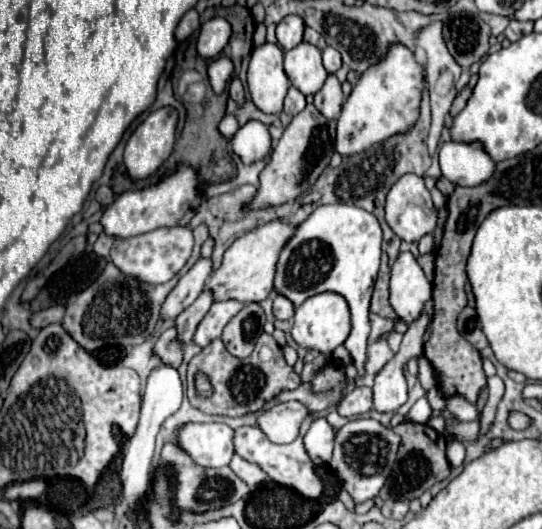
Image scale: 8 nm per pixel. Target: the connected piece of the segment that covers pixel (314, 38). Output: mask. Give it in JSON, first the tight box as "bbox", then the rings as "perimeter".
{"bbox":[304,28,328,50],"perimeter":[[[306,28],[306,32],[304,32],[304,40],[306,42],[310,42],[310,44],[314,44],[314,46],[318,46],[320,50],[324,50],[328,44],[326,44],[326,40],[324,40],[324,36],[320,34],[320,32],[316,32],[316,30],[312,30],[312,28]]]}

